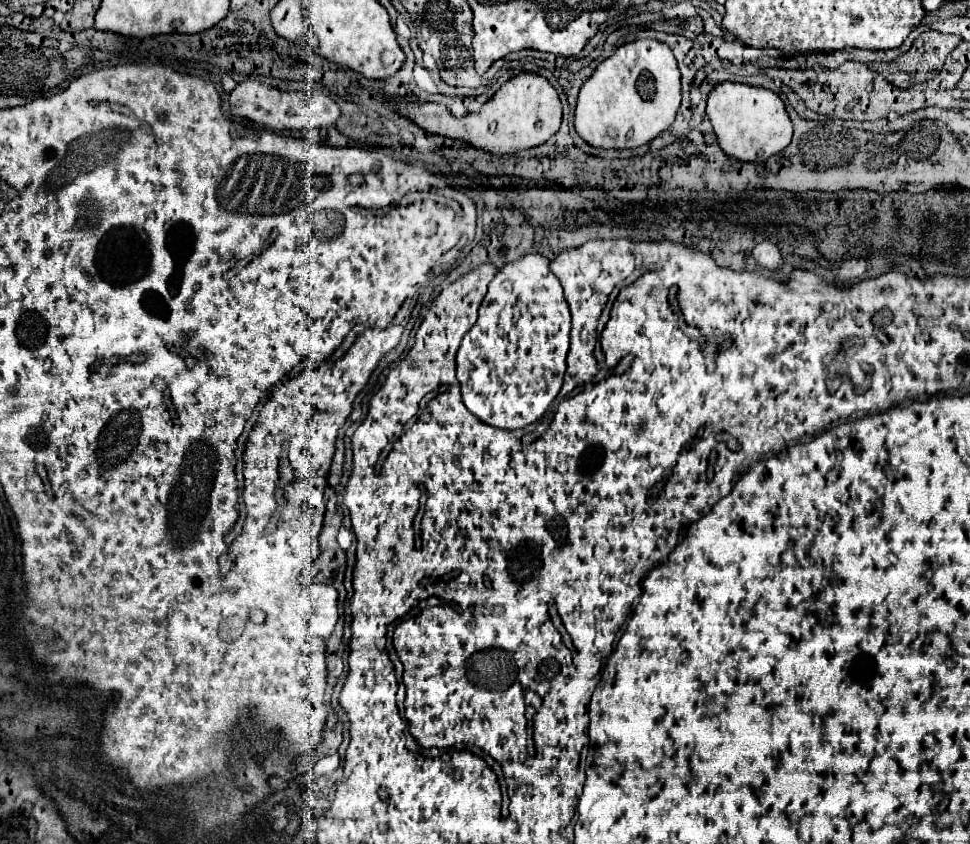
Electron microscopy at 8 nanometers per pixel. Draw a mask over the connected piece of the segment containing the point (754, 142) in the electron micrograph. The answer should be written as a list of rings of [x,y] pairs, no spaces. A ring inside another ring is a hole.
[[[719,83],[707,99],[707,117],[711,119],[719,147],[737,161],[767,161],[791,143],[793,123],[783,101],[769,89],[741,83]]]

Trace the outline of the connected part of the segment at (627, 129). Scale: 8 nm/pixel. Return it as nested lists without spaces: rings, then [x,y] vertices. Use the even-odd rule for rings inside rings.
[[[641,39],[621,45],[613,57],[605,59],[585,81],[575,107],[575,131],[589,145],[599,149],[635,149],[653,141],[675,121],[681,103],[681,73],[673,51],[655,39]]]

